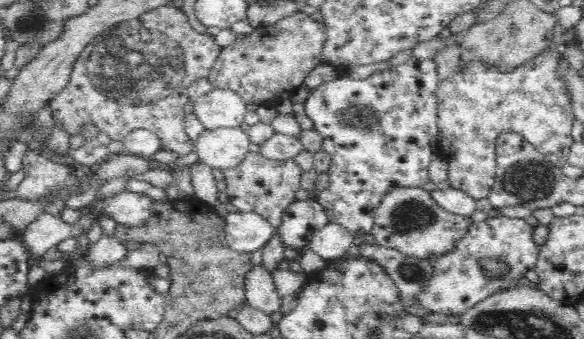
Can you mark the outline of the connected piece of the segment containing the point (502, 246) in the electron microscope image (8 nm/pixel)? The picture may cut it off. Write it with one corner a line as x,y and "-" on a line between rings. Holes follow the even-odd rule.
502,214
487,218
484,222
473,222
452,250
429,258
433,273
427,285
415,296
416,302
431,313
448,314
451,318
461,315
496,292
518,285
524,274
530,268
534,269
537,263
540,246
532,239
533,229
527,219
508,218
-
486,257
504,257
506,266
510,266
506,275
489,278
481,265
481,260

